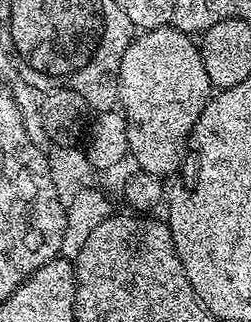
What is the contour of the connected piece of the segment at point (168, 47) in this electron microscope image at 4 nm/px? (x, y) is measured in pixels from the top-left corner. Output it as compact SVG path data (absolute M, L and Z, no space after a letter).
M166 27L140 32L125 51L125 59L121 59L119 76L119 99L127 119L127 148L133 161L135 157L134 164L146 173L164 179L170 178L170 173L177 172L183 156L189 153L193 127L212 96L213 86L206 74L203 54L194 36Z

